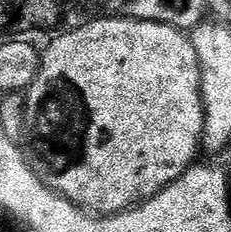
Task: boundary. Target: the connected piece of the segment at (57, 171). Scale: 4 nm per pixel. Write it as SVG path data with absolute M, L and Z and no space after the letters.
M120 16L120 18L95 18L60 38L55 38L42 51L39 71L33 84L25 92L27 95L27 133L31 146L35 149L34 161L44 182L58 194L64 194L70 202L83 207L88 212L100 216L119 214L148 202L155 194L173 184L196 161L195 153L200 153L203 141L203 97L201 96L201 68L197 64L197 52L193 52L190 37L168 22L150 22Z

